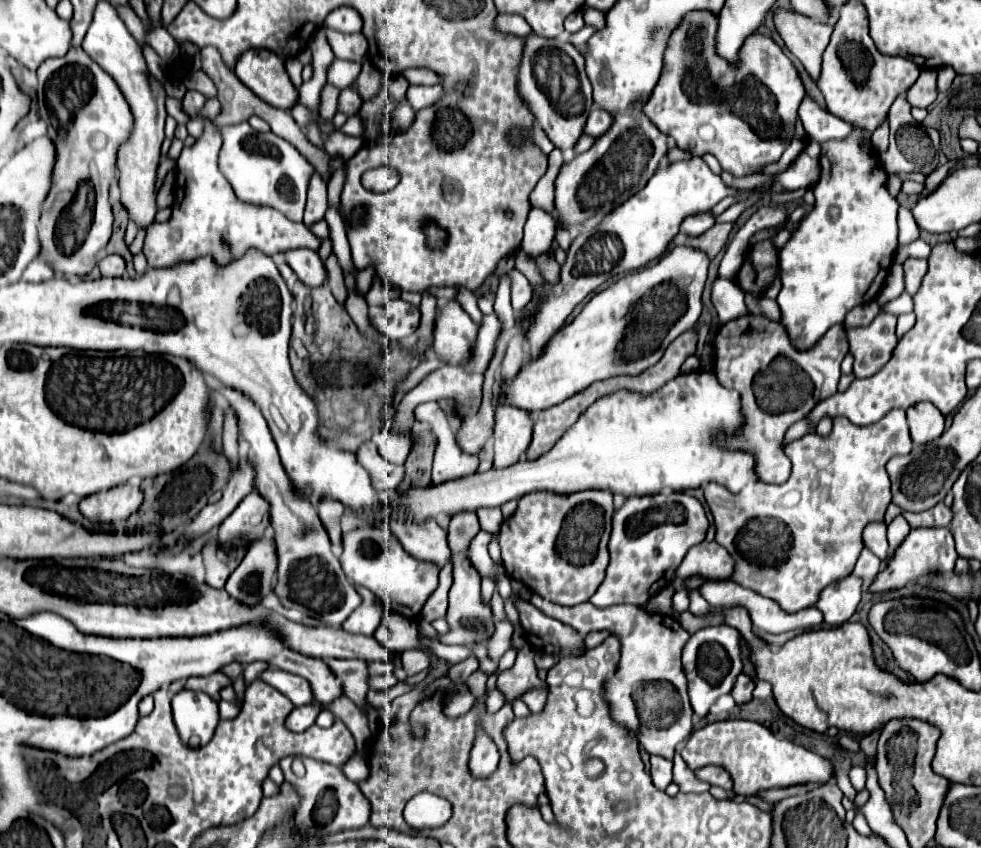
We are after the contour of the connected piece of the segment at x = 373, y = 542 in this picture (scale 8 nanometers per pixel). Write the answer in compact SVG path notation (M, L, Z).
M359 526L343 534L341 568L349 582L371 590L391 612L399 612L407 618L417 618L425 600L437 588L439 568L431 562L415 560L403 550L399 540L383 526Z

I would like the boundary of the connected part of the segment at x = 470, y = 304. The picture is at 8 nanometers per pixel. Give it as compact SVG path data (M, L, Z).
M459 288L457 300L461 302L463 310L471 316L471 320L473 320L475 324L481 324L483 314L481 314L481 310L477 308L477 298L475 298L475 294L473 294L473 292L469 292L469 290L465 290L465 288Z

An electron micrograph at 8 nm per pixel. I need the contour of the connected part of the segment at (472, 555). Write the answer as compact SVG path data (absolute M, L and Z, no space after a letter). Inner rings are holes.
M479 532L479 534L471 540L471 544L469 544L469 548L467 548L467 558L469 558L469 562L479 570L479 574L489 576L489 578L493 578L493 574L505 574L503 566L495 566L495 562L491 560L491 556L489 556L489 552L487 552L487 546L489 546L491 540L493 540L491 534Z

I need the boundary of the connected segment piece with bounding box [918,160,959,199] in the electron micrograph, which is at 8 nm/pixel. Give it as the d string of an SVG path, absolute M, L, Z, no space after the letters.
M949 160L946 164L938 167L933 173L927 176L925 188L919 194L918 199L921 199L933 192L948 176L949 170L952 170L958 162L959 160Z

